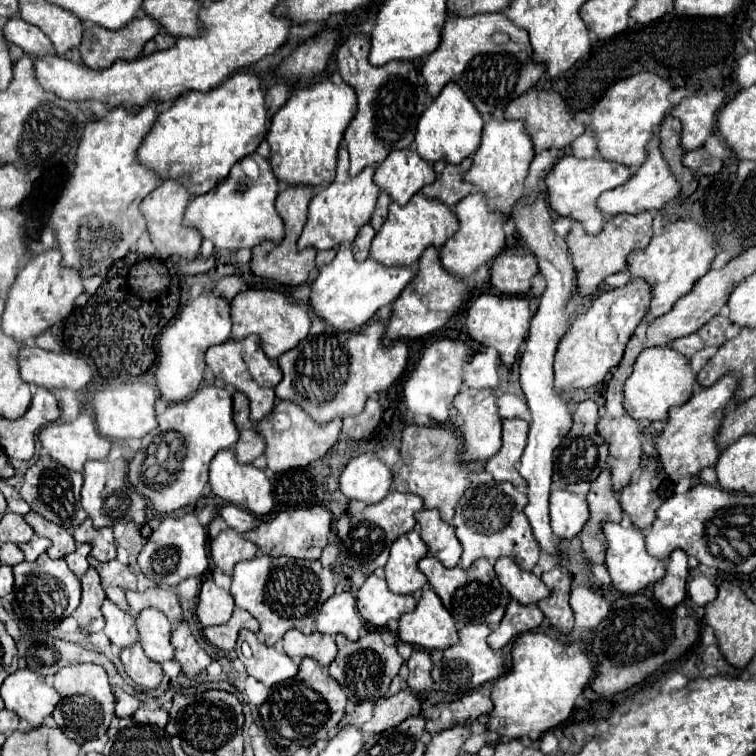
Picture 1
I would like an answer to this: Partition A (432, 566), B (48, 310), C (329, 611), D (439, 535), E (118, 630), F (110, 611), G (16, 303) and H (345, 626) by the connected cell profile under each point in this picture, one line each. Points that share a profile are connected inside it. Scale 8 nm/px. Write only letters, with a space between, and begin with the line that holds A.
A
B G
C H
D
E F

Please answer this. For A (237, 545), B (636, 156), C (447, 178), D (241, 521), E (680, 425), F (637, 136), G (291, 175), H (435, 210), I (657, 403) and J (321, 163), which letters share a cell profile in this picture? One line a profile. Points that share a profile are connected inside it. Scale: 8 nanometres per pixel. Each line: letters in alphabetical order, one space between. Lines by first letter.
A
B F
C
D
E
G J
H
I

